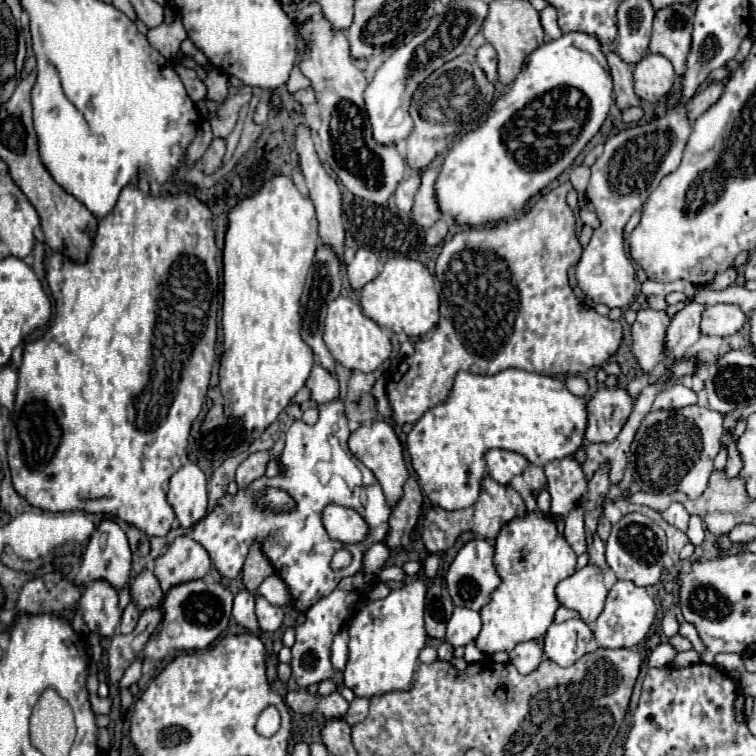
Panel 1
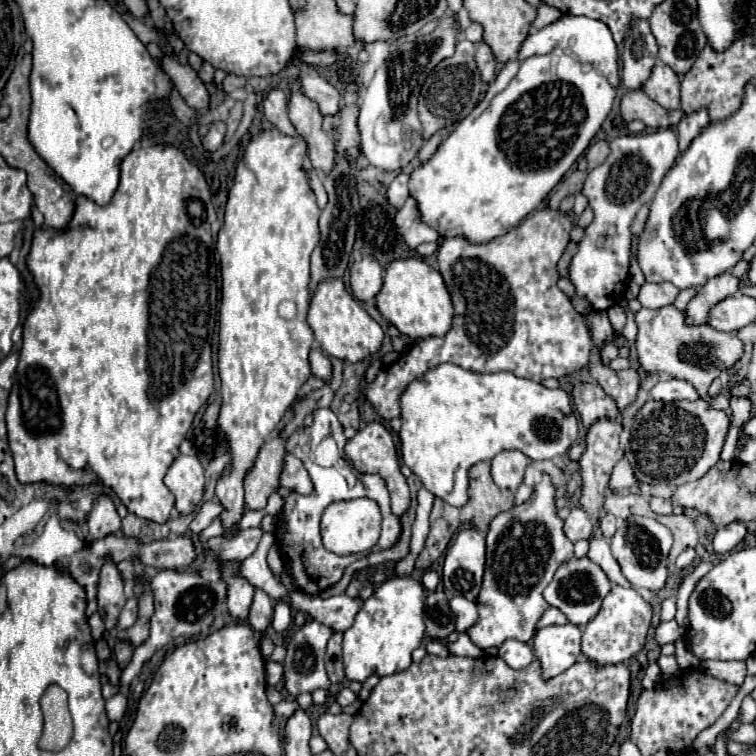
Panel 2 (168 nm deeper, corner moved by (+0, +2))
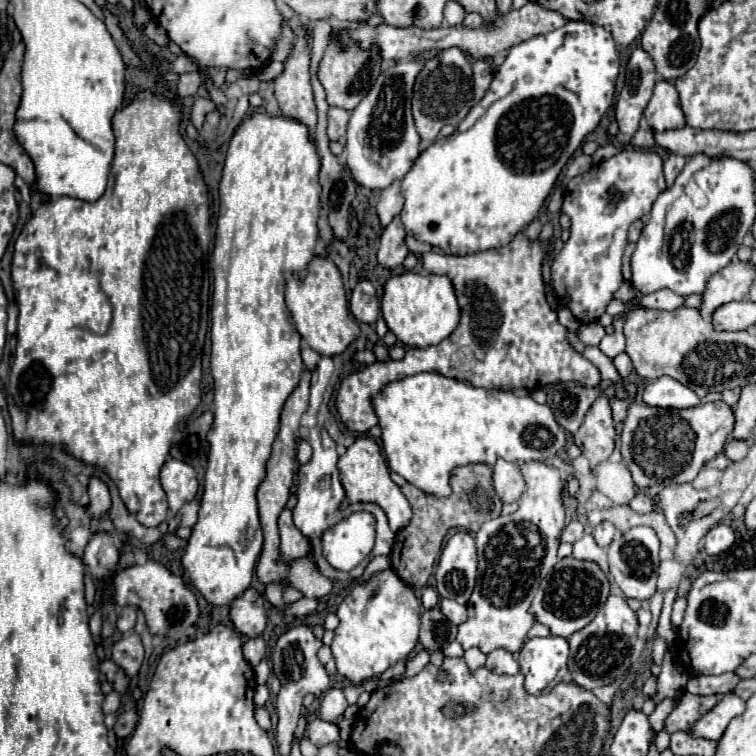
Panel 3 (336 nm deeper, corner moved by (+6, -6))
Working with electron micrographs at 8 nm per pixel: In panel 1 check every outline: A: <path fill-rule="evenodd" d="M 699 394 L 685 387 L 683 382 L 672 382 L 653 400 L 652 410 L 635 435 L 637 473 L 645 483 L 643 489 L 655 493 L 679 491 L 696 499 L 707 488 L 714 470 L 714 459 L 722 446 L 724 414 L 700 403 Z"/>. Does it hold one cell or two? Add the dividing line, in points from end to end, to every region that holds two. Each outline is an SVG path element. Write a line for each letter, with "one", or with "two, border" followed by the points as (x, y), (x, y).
A: two, border (699, 403), (680, 408), (656, 408), (652, 410)

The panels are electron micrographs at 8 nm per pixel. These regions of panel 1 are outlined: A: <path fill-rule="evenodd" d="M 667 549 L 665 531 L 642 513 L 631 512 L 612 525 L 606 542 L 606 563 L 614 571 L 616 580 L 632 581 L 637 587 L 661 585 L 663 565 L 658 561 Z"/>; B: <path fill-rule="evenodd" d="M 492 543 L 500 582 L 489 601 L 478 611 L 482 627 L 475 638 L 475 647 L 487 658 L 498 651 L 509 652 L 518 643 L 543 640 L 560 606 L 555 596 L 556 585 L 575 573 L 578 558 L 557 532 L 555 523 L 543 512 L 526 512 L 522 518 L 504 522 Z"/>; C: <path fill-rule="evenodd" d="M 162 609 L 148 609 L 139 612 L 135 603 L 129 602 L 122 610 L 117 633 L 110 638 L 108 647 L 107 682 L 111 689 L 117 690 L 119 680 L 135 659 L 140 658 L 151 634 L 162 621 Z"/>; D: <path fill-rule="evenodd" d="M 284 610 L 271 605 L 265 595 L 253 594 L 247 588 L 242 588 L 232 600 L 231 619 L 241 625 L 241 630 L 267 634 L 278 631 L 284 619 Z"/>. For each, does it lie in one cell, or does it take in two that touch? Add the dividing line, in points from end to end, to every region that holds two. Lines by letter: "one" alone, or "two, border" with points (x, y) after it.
A: one
B: one
C: two, border (140, 612), (136, 624), (129, 632), (117, 632)
D: two, border (257, 594), (255, 596), (254, 615), (259, 632)

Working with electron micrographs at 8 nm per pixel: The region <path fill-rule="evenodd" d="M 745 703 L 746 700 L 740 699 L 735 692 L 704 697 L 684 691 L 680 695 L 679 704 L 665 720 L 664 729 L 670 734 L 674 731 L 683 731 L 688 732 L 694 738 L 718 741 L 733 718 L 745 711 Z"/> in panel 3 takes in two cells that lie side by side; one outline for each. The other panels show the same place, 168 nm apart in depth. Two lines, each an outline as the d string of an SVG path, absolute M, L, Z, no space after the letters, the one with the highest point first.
M682 692L679 704L665 720L665 731L672 734L674 731L689 732L693 723L698 721L705 713L713 709L716 703L724 694L712 694L710 696L692 695L692 693Z
M735 692L724 694L712 710L693 723L688 734L694 738L718 741L733 718L745 711L745 703L746 700L740 699Z

